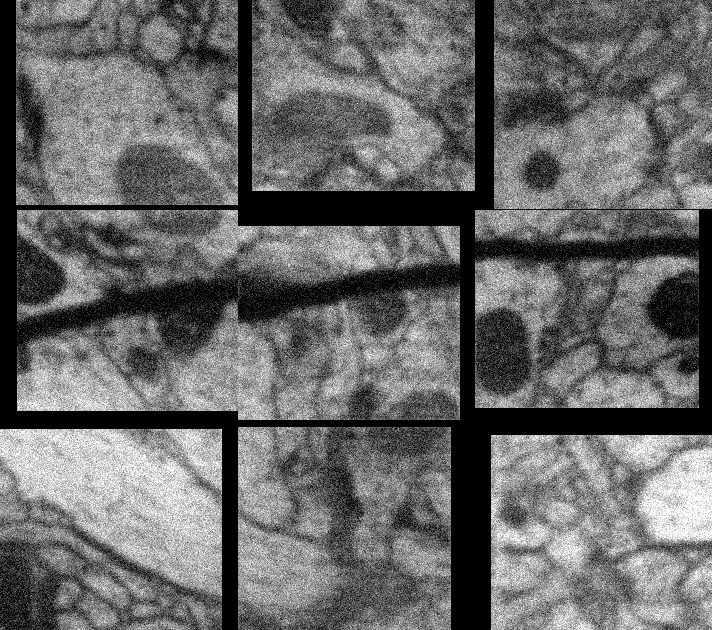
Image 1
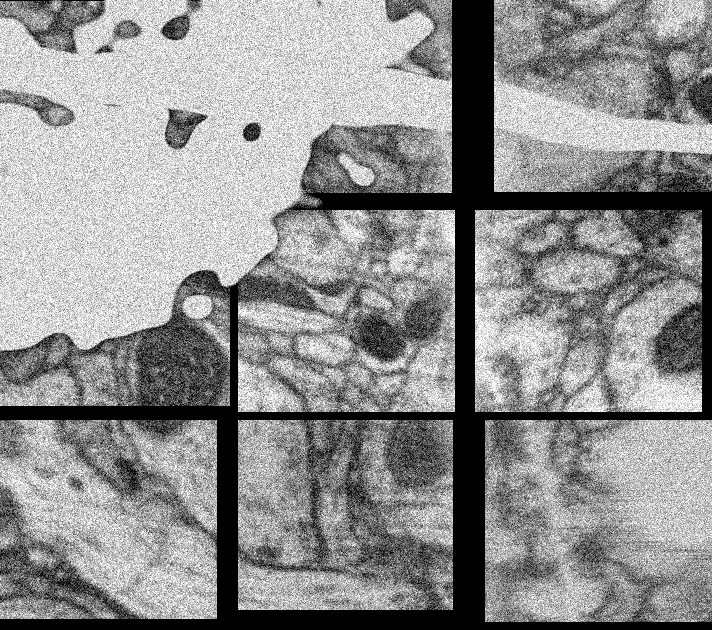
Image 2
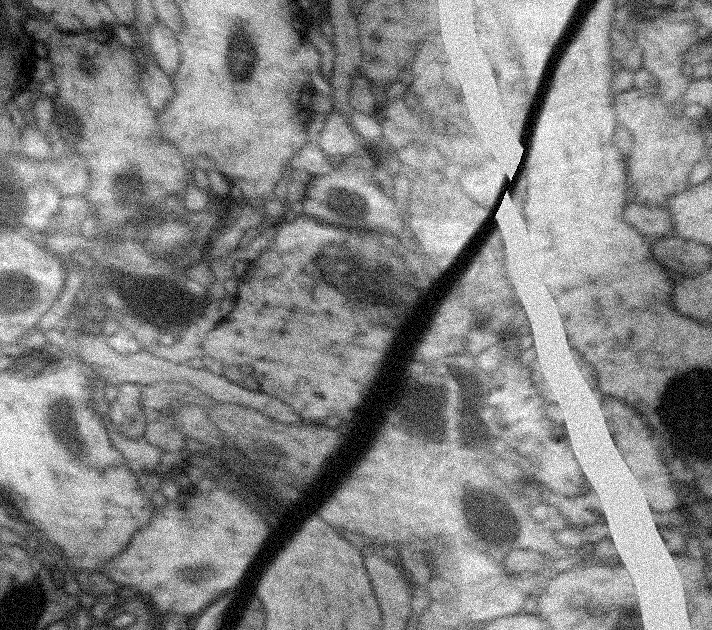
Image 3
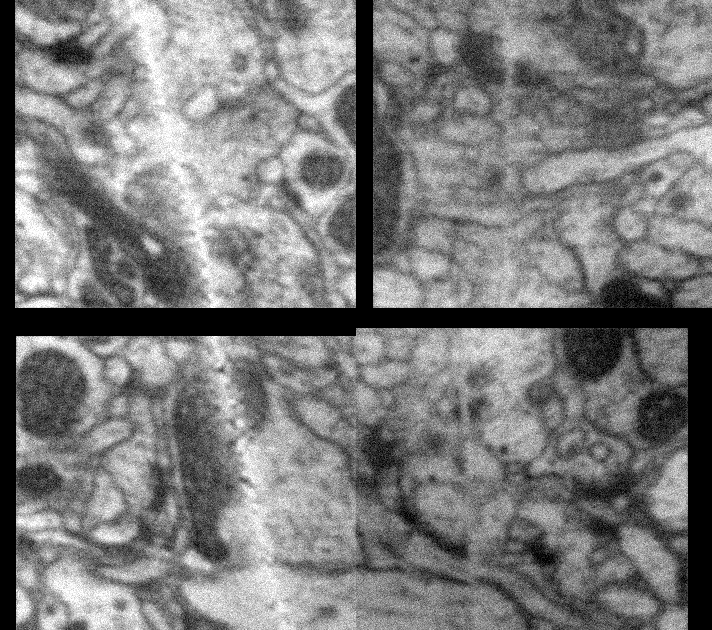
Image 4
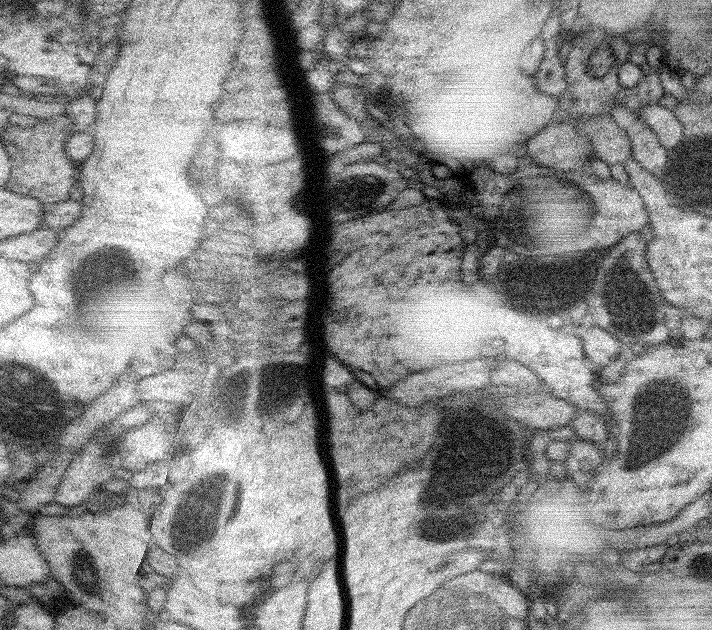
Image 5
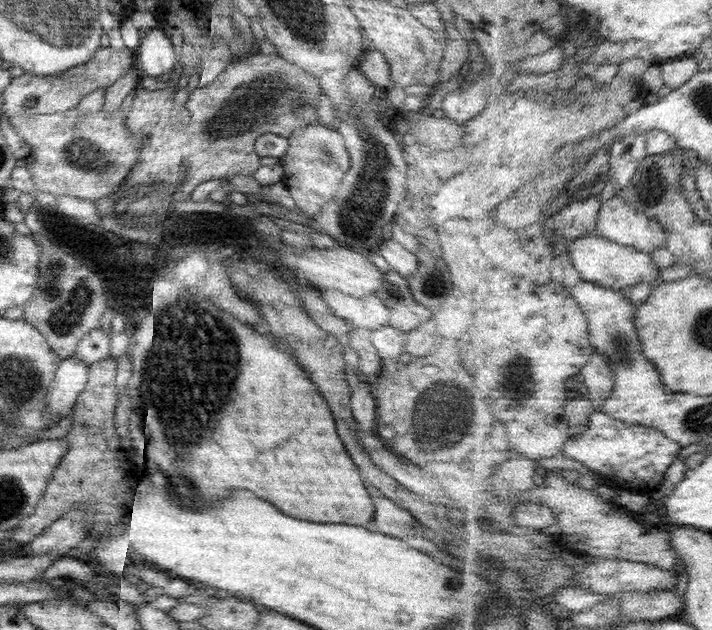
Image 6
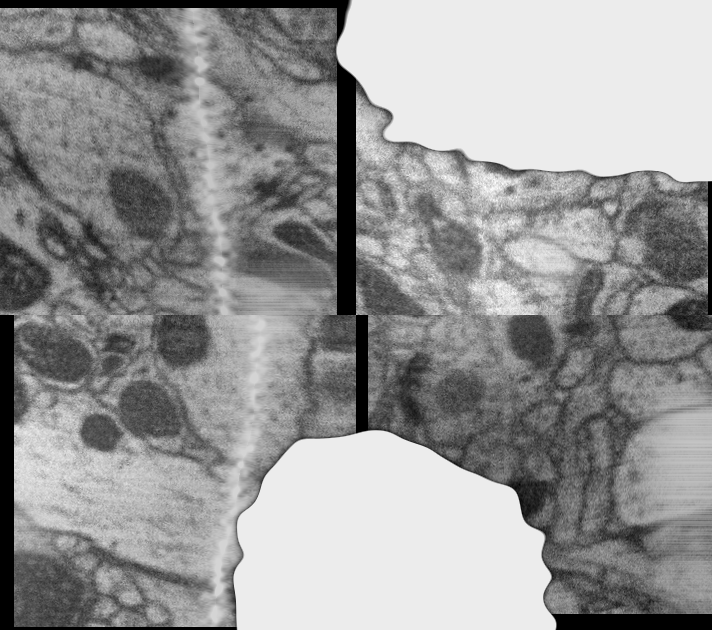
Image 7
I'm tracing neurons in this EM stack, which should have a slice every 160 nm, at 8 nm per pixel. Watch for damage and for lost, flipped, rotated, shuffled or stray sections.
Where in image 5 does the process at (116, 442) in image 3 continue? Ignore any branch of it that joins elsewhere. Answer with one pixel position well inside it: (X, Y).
(586, 456)

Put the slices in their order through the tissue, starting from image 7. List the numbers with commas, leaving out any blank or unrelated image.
7, 1, 2, 6, 4, 5, 3

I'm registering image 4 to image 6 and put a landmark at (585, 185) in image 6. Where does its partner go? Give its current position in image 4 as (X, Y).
(614, 195)

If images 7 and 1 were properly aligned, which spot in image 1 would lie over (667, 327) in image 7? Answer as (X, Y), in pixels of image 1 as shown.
(636, 338)

